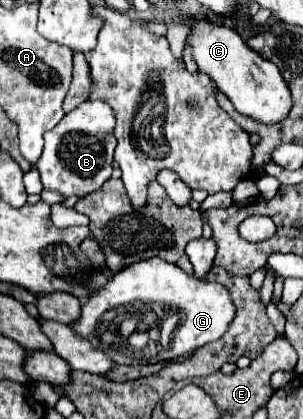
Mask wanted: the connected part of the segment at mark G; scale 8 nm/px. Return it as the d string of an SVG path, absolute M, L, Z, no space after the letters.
M146 258L136 264L126 266L122 272L116 272L112 280L108 280L102 290L92 292L86 304L82 304L82 314L80 318L72 324L72 330L92 342L94 347L100 347L101 343L97 335L97 325L100 322L100 316L108 310L126 306L128 302L140 302L140 304L166 304L174 308L180 314L180 322L176 330L172 332L172 340L168 350L160 352L160 362L182 356L186 352L198 350L206 346L208 342L218 340L230 320L234 318L234 304L228 296L228 290L216 282L204 282L194 276L188 276L182 268L176 264L170 264L166 260L158 258Z

